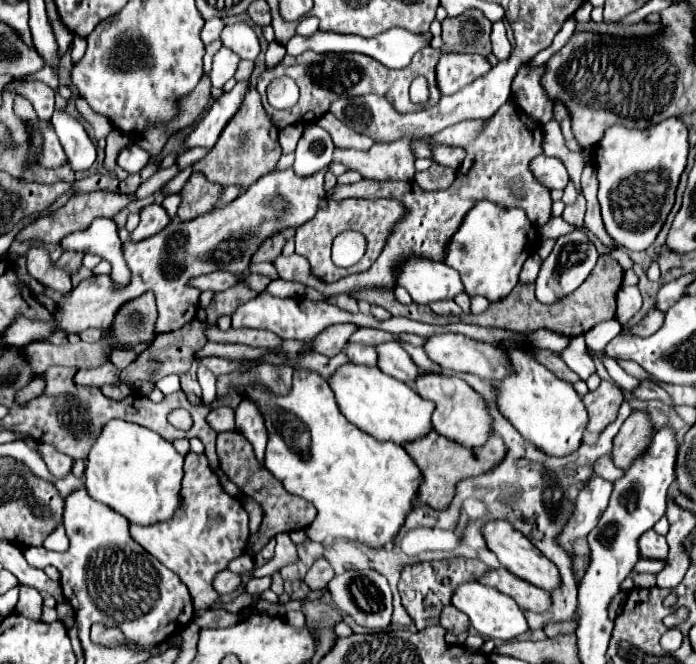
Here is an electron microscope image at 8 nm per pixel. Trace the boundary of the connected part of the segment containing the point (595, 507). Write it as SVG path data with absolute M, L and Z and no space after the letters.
M602 477L588 479L586 485L580 489L576 503L574 503L574 511L556 537L556 543L568 555L572 553L572 545L578 539L586 537L596 527L600 515L604 513L604 509L608 505L610 493L612 493L612 483Z

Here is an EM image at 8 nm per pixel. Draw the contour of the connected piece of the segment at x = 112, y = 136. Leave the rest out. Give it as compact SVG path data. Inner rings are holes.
M113 129L106 137L104 166L107 170L115 172L115 176L120 180L126 179L128 173L117 165L116 157L124 147L129 145L130 139L133 142L133 135L130 138L130 133L124 133L119 129Z

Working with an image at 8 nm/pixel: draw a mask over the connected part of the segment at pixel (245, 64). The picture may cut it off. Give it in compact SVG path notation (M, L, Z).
M246 59L240 61L234 79L236 79L236 81L248 81L250 75L252 75L252 69L254 69L254 61L246 61Z

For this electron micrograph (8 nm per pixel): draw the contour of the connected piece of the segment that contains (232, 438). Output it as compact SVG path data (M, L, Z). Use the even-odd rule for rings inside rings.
M238 431L220 433L218 441L216 441L216 447L218 447L218 457L220 457L220 469L228 475L228 479L234 485L238 485L238 489L244 495L258 501L260 507L264 509L262 525L256 531L256 535L250 535L250 541L248 541L248 553L250 555L256 555L258 551L262 551L268 545L268 541L272 537L276 537L278 533L284 533L286 529L304 529L304 527L308 527L308 523L312 523L312 519L316 517L314 505L300 499L300 497L290 495L282 487L282 483L276 481L270 475L270 471L266 471L262 465L258 465L256 457L254 457L254 451L252 451L252 445L246 437L242 437L242 433L238 433Z

